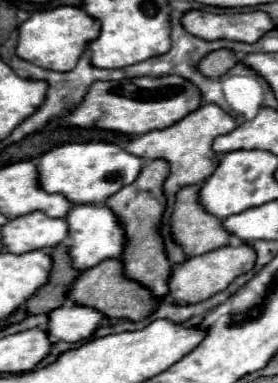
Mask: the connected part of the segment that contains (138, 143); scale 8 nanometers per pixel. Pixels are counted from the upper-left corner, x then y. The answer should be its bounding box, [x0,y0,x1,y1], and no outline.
[127,104,237,202]

